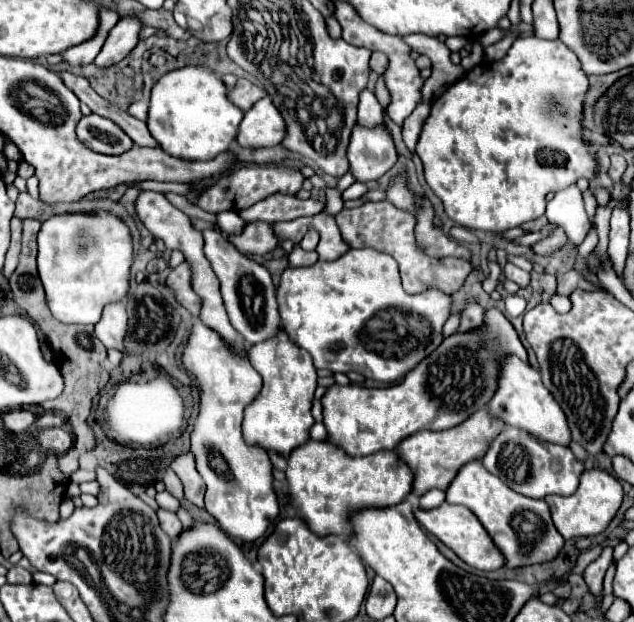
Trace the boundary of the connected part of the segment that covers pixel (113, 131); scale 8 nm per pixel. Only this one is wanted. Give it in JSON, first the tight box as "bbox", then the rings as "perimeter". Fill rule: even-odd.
{"bbox":[77,113,133,155],"perimeter":[[[95,113],[79,121],[77,137],[85,147],[105,155],[121,155],[133,147],[133,139],[117,123]]]}

